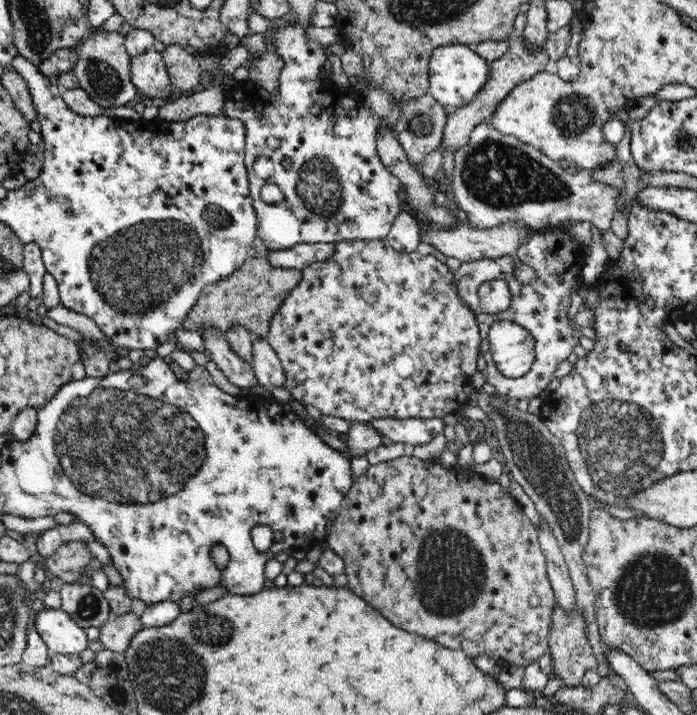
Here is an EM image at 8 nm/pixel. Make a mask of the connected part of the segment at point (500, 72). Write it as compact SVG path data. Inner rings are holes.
M511 34L508 37L508 52L489 64L489 78L485 87L481 88L480 92L476 94L476 97L467 106L448 109L446 128L442 132L442 135L444 135L442 136L443 142L438 150L442 152L448 149L456 152L465 145L468 145L472 130L475 130L479 124L488 122L513 88L530 80L538 72L545 70L549 61L545 44L542 44L540 48L536 48L536 50L530 50L526 43L523 40L523 35L516 37Z

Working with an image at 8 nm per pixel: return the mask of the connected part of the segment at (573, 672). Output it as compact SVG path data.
M560 604L553 609L552 623L549 631L549 652L552 656L553 674L562 680L562 687L578 687L581 685L583 676L590 668L597 668L597 658L594 656L592 647L588 644L586 636L586 623L582 619L582 611L576 608L572 613L566 613Z

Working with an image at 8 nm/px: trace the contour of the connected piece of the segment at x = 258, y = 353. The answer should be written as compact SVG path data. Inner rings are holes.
M252 336L253 354L252 365L257 381L268 388L285 386L286 375L276 352L270 347L266 338Z

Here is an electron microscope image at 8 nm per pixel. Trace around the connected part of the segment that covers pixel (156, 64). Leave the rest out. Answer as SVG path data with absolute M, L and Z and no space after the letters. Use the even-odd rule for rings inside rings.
M150 50L130 58L130 77L138 93L159 102L174 98L176 88L170 81L162 53Z

